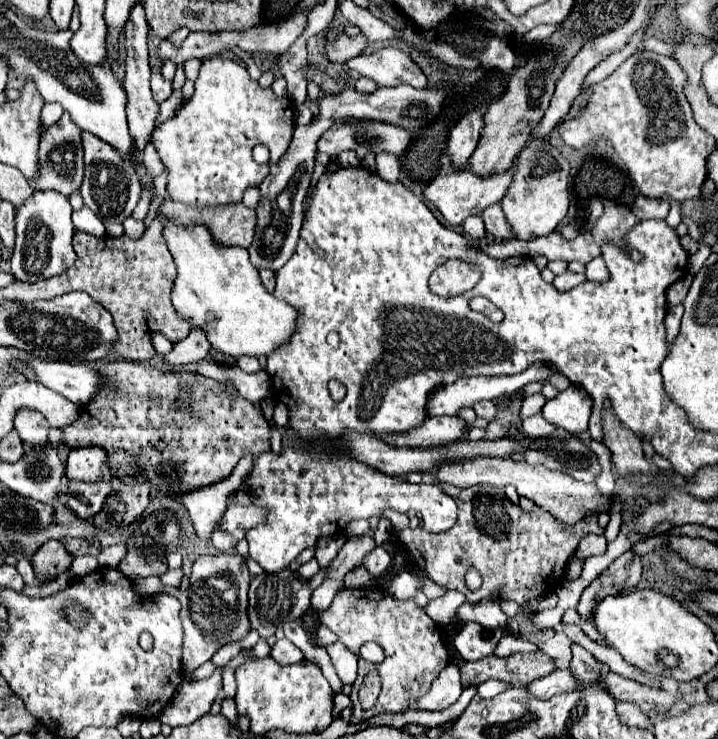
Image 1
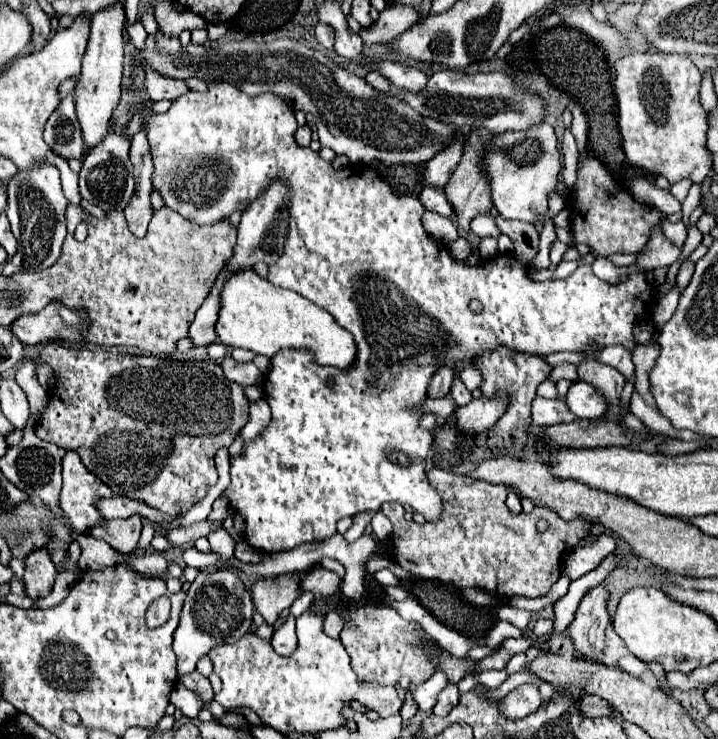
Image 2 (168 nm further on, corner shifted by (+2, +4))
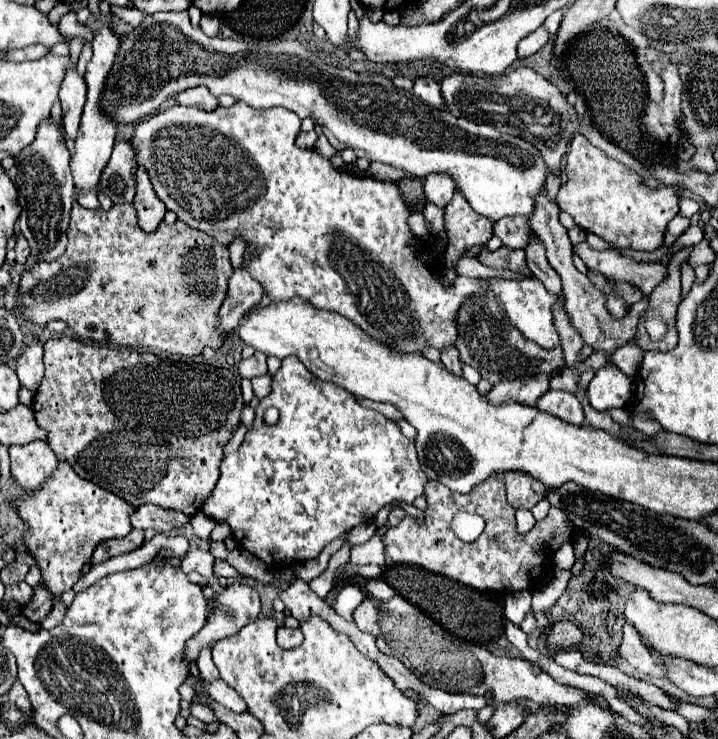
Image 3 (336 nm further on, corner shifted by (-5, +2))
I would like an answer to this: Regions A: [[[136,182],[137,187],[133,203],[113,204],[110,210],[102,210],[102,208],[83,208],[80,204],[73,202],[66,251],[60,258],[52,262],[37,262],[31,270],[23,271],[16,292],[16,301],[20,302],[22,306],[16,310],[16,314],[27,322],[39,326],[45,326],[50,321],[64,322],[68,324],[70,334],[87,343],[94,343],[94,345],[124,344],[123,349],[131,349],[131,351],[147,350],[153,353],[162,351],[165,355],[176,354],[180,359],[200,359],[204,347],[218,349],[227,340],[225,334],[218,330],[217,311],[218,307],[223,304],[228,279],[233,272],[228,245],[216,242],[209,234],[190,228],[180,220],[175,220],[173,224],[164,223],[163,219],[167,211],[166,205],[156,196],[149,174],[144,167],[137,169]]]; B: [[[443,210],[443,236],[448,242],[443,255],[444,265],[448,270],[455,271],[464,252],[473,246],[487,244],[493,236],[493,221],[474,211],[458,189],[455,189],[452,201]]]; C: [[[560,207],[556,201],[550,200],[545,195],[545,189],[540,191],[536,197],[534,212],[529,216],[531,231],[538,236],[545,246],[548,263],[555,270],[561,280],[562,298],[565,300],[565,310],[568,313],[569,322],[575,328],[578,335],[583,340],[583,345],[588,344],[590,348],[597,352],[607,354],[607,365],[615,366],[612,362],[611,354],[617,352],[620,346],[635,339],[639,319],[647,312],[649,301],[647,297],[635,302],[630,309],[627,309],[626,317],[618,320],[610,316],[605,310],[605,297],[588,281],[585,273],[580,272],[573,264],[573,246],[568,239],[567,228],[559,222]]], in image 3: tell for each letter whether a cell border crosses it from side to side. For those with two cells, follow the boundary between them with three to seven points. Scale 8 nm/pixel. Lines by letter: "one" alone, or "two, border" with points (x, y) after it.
A: two, border (133, 203), (136, 222), (144, 231), (152, 232), (163, 221)
B: one
C: one

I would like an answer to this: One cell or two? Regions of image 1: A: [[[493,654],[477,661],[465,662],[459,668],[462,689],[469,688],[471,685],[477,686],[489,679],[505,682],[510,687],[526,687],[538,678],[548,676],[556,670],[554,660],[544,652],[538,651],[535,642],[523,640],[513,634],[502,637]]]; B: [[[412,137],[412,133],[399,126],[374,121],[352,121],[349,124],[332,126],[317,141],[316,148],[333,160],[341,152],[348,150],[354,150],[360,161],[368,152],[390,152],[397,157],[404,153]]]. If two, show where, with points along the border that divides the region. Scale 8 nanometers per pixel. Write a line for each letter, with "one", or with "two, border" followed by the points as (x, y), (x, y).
A: two, border (537, 651), (527, 653), (516, 651), (504, 657), (494, 655)
B: one

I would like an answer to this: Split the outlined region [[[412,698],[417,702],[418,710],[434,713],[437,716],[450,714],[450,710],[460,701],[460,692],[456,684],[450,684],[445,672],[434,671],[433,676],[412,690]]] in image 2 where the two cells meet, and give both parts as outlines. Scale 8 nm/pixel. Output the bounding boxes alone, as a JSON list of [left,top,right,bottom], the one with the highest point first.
[[411,671,449,713],[432,684,460,716]]

